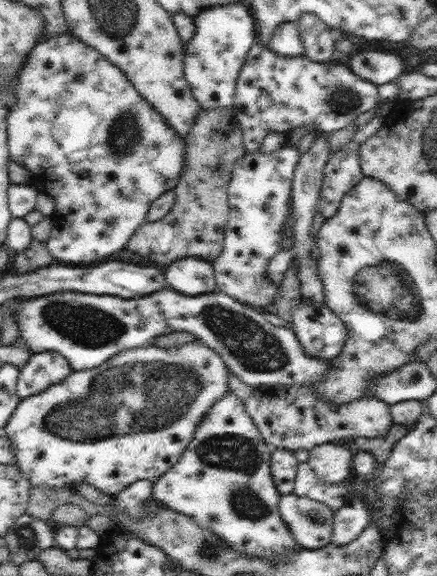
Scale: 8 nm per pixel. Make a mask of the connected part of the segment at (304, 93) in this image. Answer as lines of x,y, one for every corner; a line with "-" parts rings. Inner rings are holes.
257,39
247,53
247,60
236,80
233,109
242,130
242,143
247,153
257,151
269,131
290,134
300,126
311,126
318,133
328,134
351,125
359,114
377,107
381,102
374,82
357,77
345,62
319,63
306,56
281,56

